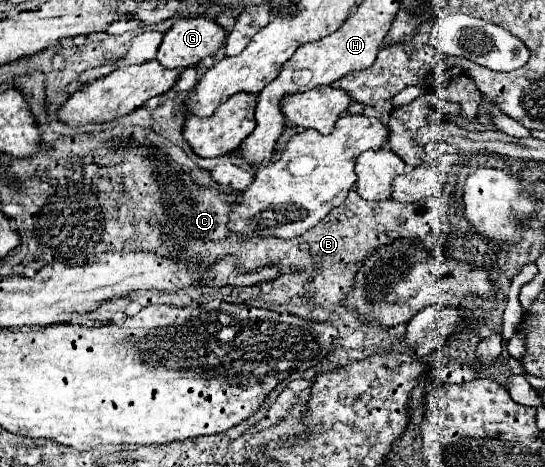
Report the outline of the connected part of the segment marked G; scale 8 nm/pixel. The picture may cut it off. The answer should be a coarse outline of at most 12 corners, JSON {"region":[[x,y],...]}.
{"region":[[182,17],[164,33],[156,59],[168,69],[212,57],[226,29]]}

